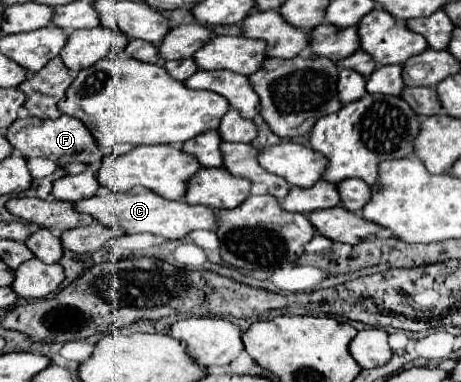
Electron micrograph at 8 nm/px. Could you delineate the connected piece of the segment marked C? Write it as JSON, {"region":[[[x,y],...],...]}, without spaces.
{"region":[[[135,186],[127,192],[109,192],[107,196],[93,196],[87,200],[79,200],[79,202],[75,202],[75,210],[93,216],[99,224],[113,228],[115,232],[119,232],[119,230],[123,234],[147,232],[147,234],[163,236],[167,240],[179,240],[199,228],[215,230],[215,222],[217,222],[217,210],[213,210],[213,208],[189,206],[183,200],[171,202],[171,200],[165,200],[165,198],[153,194],[151,190],[145,190],[143,186]]]}

